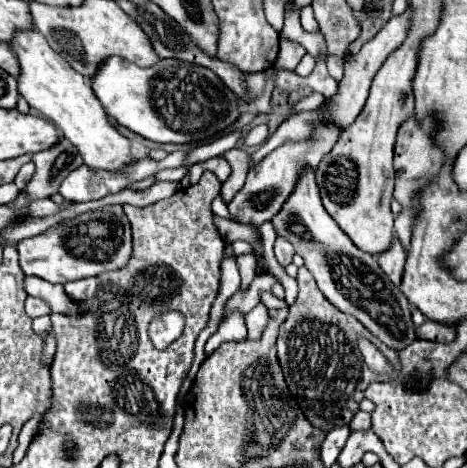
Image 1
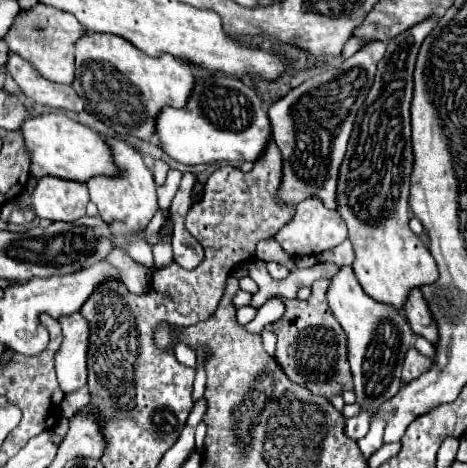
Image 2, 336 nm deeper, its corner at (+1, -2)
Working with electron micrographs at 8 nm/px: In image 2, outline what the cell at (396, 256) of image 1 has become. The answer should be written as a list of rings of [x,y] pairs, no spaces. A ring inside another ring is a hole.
[[[411,289],[409,291],[409,297],[403,305],[403,313],[409,321],[409,325],[413,327],[413,333],[415,335],[423,335],[425,339],[429,339],[433,345],[437,341],[437,327],[435,327],[435,321],[429,313],[429,307],[421,295],[419,289]]]

